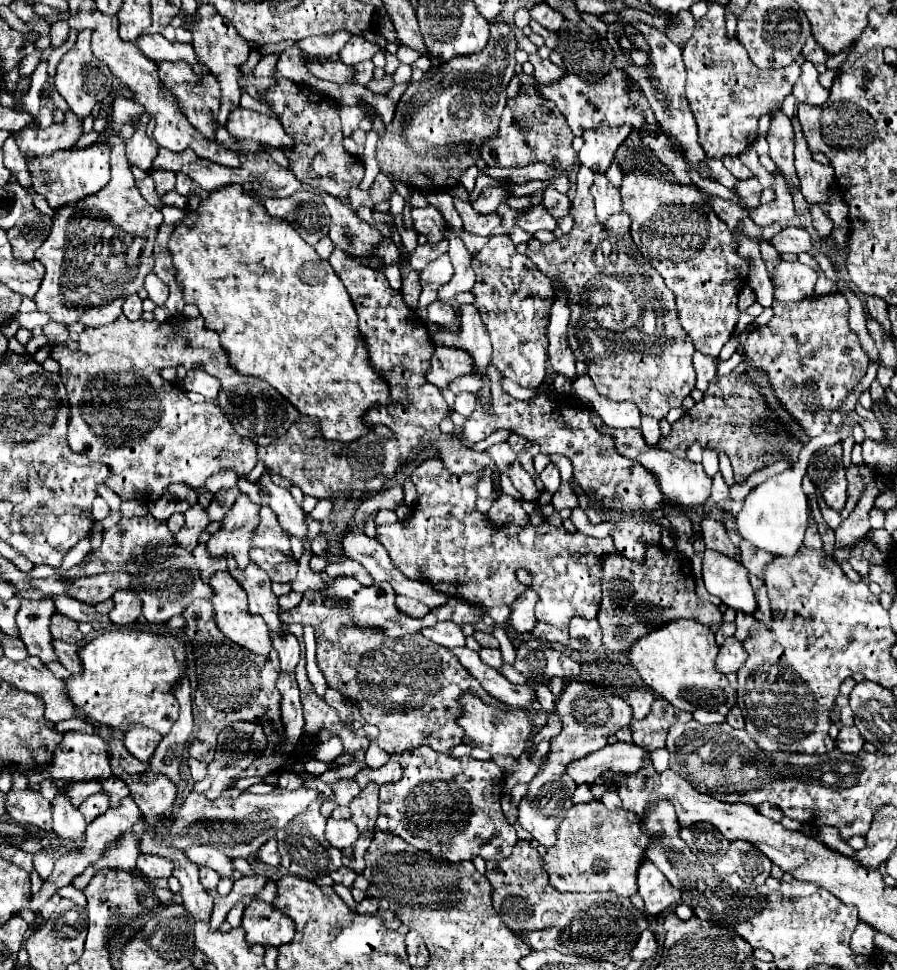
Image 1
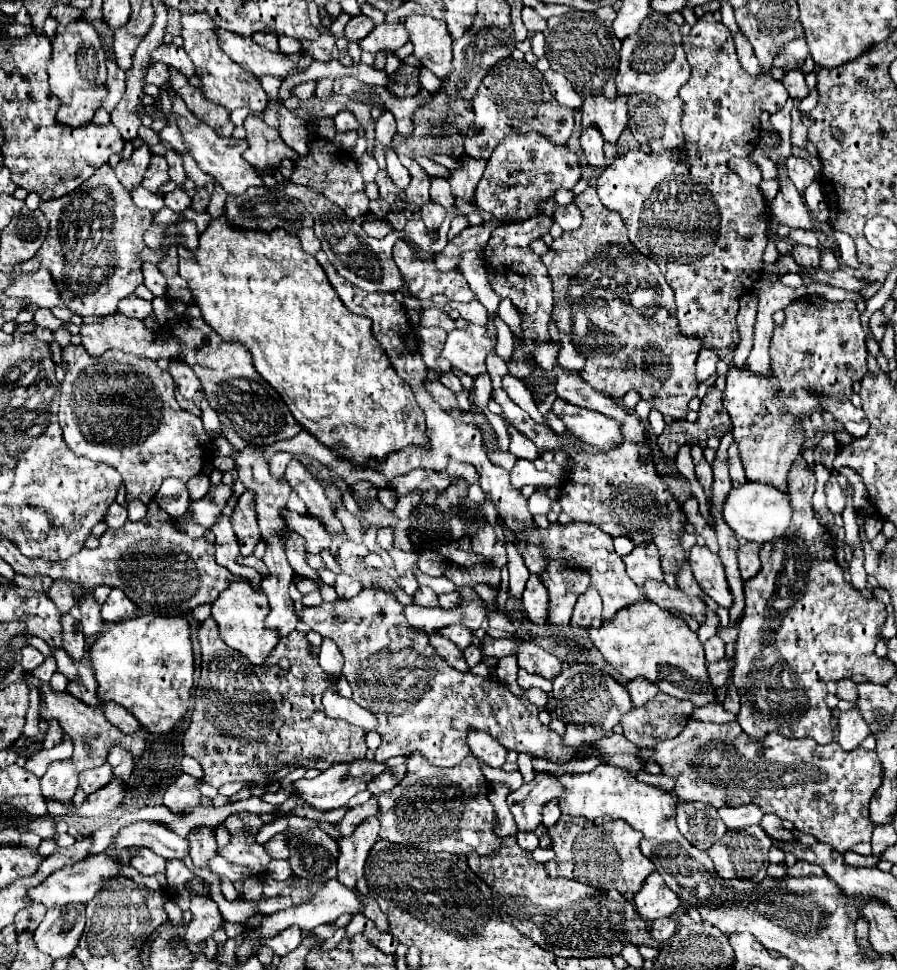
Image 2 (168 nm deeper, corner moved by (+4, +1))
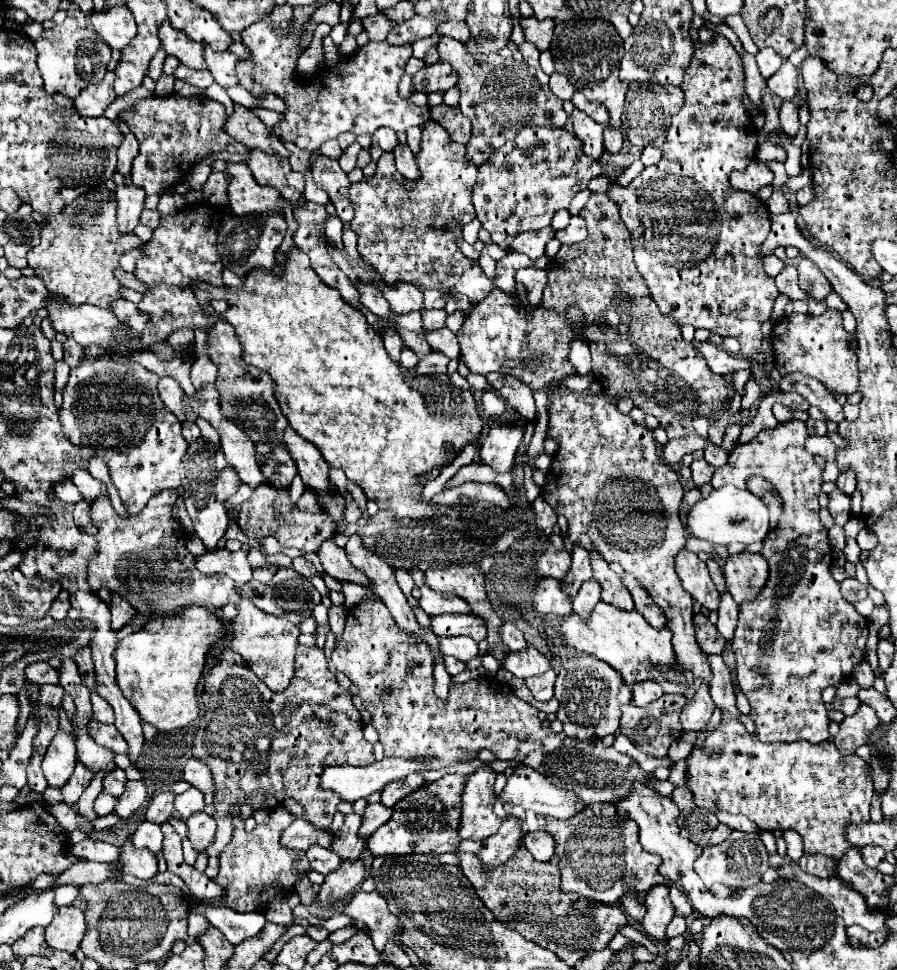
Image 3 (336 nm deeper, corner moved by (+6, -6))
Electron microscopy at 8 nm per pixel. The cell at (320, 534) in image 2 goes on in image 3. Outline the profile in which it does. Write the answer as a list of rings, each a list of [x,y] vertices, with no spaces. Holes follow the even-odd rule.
[[[328,539],[320,545],[318,557],[320,557],[320,563],[322,563],[326,575],[330,575],[338,581],[354,581],[360,585],[370,585],[368,577],[362,571],[354,569],[354,565],[346,557],[346,551],[340,549],[332,539]]]

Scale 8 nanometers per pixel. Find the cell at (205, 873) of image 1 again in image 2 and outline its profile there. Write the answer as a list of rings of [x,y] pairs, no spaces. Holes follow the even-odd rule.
[[[202,826],[196,828],[188,834],[188,842],[190,842],[190,856],[194,860],[194,864],[206,866],[208,858],[216,856],[216,838],[214,838],[214,828],[210,826]]]

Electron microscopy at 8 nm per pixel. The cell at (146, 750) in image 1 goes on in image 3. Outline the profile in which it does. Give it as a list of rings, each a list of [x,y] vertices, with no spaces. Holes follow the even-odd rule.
[[[92,693],[92,713],[100,723],[114,723],[114,711],[98,693]]]

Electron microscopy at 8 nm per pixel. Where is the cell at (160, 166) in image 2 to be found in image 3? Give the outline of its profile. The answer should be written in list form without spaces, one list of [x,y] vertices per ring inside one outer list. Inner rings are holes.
[[[176,93],[168,97],[152,95],[148,99],[138,101],[134,107],[120,113],[130,125],[130,131],[136,135],[140,143],[140,153],[132,165],[132,183],[142,187],[146,195],[171,191],[171,186],[182,183],[180,177],[186,177],[196,164],[210,153],[228,151],[238,153],[242,149],[240,143],[232,141],[222,129],[226,121],[226,109],[222,103],[198,95],[198,97],[180,97]]]

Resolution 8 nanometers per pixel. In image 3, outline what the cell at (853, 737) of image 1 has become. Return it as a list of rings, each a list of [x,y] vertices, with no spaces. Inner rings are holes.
[[[860,705],[854,715],[844,717],[838,735],[834,737],[834,745],[838,747],[840,755],[850,755],[860,745],[864,745],[868,741],[868,731],[872,731],[872,727],[878,727],[878,723],[878,715],[868,705]]]

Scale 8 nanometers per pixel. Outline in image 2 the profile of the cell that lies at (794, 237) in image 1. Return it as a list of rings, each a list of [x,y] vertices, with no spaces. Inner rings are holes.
[[[796,246],[796,248],[792,250],[792,258],[794,258],[796,264],[800,264],[802,268],[808,268],[808,270],[818,270],[818,268],[820,268],[820,252],[818,252],[818,248]]]

